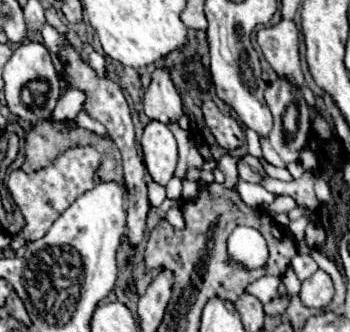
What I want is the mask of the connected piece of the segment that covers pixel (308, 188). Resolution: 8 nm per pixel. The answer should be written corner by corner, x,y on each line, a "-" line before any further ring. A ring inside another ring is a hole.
304,172
298,180
292,180
292,182
282,182
282,180
274,180
270,176
264,176
260,184
268,192
292,196
298,206
306,206
310,210
316,210
320,204
314,194
314,174
312,172

